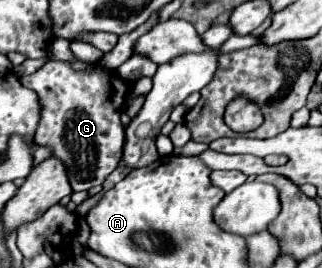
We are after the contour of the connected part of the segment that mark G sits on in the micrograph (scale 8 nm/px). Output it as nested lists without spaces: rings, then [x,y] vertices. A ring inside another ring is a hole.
[[[49,60],[35,74],[23,76],[21,82],[35,90],[41,102],[41,120],[35,132],[37,144],[49,146],[51,152],[65,162],[75,192],[101,186],[123,156],[125,130],[119,116],[127,100],[125,94],[129,94],[131,88],[129,82],[115,72],[73,72],[69,64],[57,60]]]

